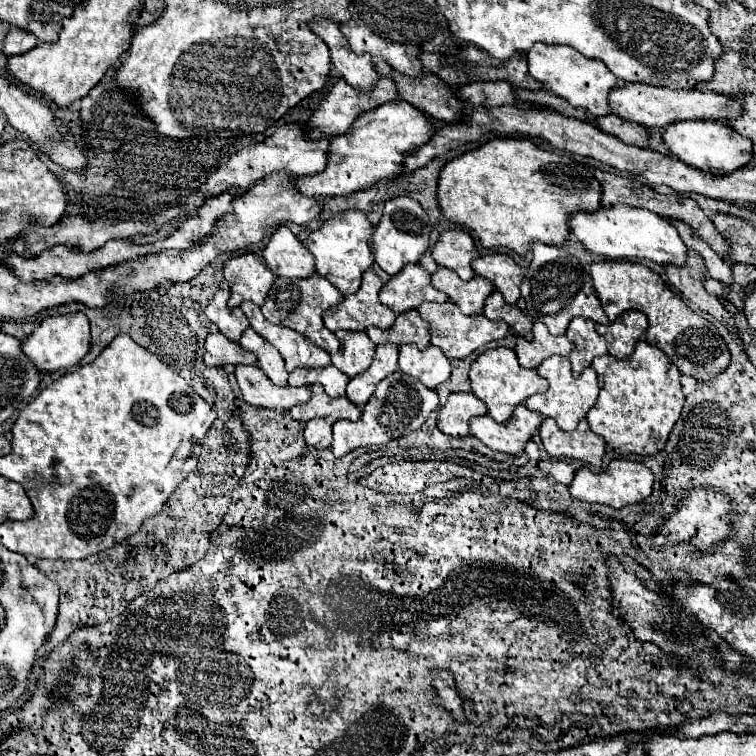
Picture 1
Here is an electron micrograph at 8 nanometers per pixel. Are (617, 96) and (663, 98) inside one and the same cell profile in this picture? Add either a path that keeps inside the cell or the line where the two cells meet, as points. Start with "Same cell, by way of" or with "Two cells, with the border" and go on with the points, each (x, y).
Same cell, by way of (662, 102)

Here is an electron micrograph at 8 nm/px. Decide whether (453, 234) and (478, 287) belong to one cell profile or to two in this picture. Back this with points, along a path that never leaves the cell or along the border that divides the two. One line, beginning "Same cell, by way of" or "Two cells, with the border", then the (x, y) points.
Two cells, with the border (440, 267), (455, 271), (456, 275), (464, 281), (469, 281), (475, 276)

